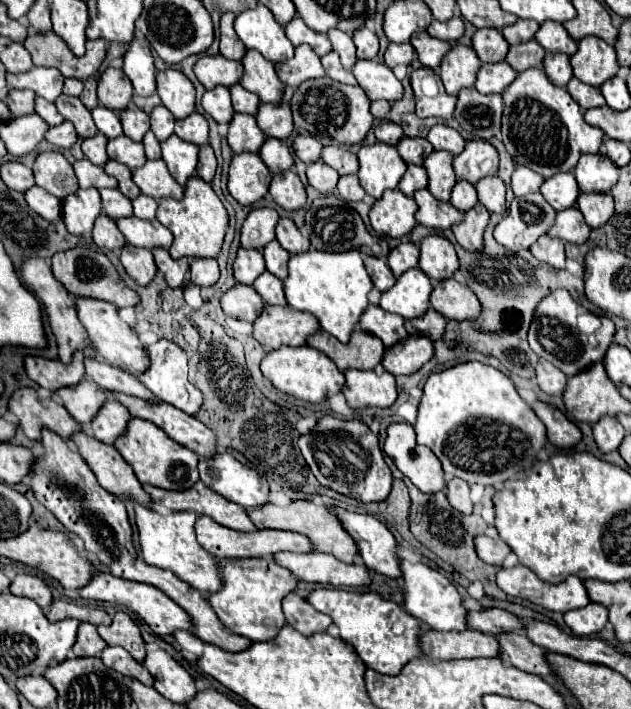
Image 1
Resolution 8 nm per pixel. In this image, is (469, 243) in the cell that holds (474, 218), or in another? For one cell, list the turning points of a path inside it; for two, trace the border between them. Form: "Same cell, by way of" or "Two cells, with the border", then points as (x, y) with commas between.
Same cell, by way of (467, 243)

